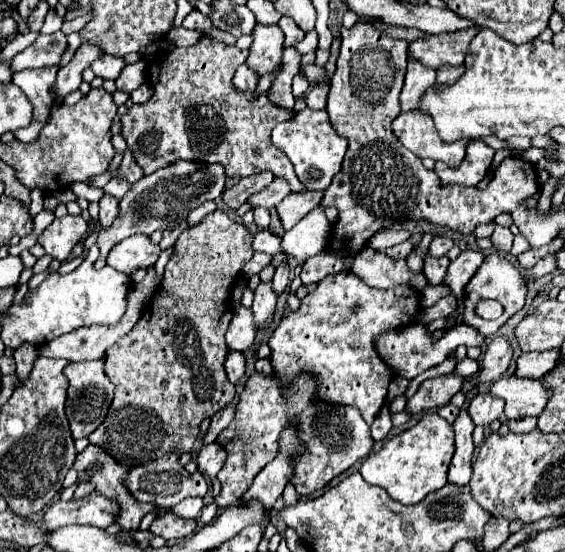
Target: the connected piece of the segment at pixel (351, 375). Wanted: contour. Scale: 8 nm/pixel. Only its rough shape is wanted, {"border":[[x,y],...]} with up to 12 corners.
{"border":[[325,277],[269,339],[281,389],[369,425],[395,371],[375,339],[419,319],[409,285]]}

